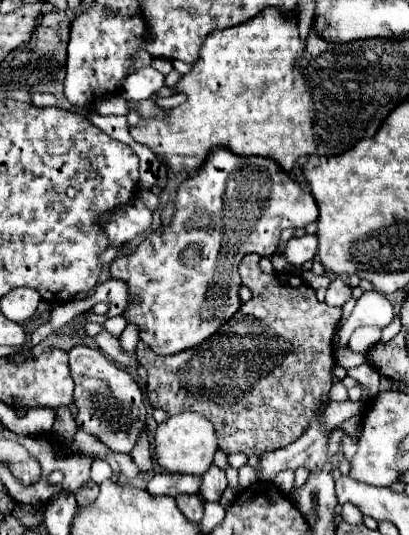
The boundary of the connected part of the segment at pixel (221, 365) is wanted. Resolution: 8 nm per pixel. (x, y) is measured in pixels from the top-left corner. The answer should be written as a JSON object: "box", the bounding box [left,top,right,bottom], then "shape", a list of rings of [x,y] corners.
{"box":[138,255,342,455],"shape":[[[246,255],[240,265],[238,273],[246,287],[252,289],[252,299],[242,303],[240,309],[218,329],[210,339],[200,343],[196,349],[182,351],[172,357],[158,357],[150,353],[148,347],[138,351],[138,359],[142,367],[148,371],[146,393],[150,395],[164,395],[166,391],[184,391],[182,401],[164,401],[154,399],[150,401],[152,407],[166,411],[168,415],[178,415],[184,411],[196,411],[212,421],[218,449],[228,453],[244,453],[260,455],[264,451],[282,449],[294,443],[310,425],[312,417],[316,415],[318,405],[328,397],[332,389],[332,369],[334,369],[334,353],[332,353],[332,339],[336,327],[342,317],[340,307],[328,307],[316,299],[316,291],[304,283],[304,279],[296,273],[262,273],[258,267],[258,255]]]}

